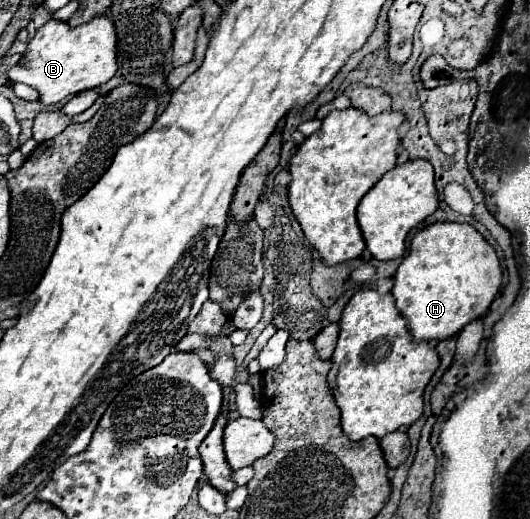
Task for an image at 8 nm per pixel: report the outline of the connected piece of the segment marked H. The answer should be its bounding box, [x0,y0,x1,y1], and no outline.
[392,223,502,347]

